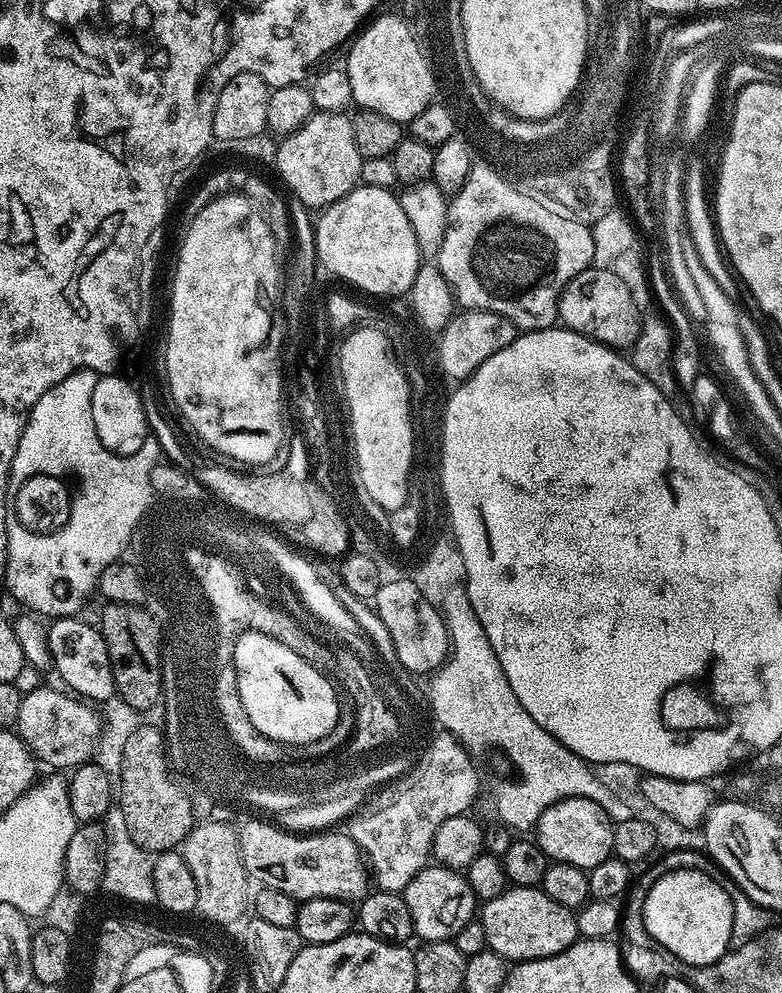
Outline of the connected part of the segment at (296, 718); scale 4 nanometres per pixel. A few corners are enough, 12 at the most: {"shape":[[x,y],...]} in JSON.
{"shape":[[241,631],[238,694],[257,732],[316,746],[338,688],[280,640]]}

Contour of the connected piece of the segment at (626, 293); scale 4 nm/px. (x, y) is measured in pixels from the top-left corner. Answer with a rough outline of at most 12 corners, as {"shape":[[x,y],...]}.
{"shape":[[591,267],[564,287],[561,325],[622,350],[640,333],[633,291]]}

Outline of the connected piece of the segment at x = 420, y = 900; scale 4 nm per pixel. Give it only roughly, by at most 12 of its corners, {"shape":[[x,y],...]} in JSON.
{"shape":[[423,868],[402,893],[421,941],[452,940],[477,915],[467,875]]}

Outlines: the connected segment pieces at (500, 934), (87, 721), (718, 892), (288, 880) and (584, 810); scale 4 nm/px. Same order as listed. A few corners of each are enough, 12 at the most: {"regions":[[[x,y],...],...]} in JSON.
{"regions":[[[540,887],[483,901],[488,948],[541,960],[578,939],[576,912]],[[41,686],[24,693],[14,731],[41,765],[93,759],[102,716]],[[702,870],[646,896],[645,930],[701,968],[730,947],[732,903]],[[248,820],[244,871],[298,902],[359,902],[366,861],[347,831],[295,836]],[[597,801],[544,811],[534,839],[549,861],[606,862],[614,821]]]}

